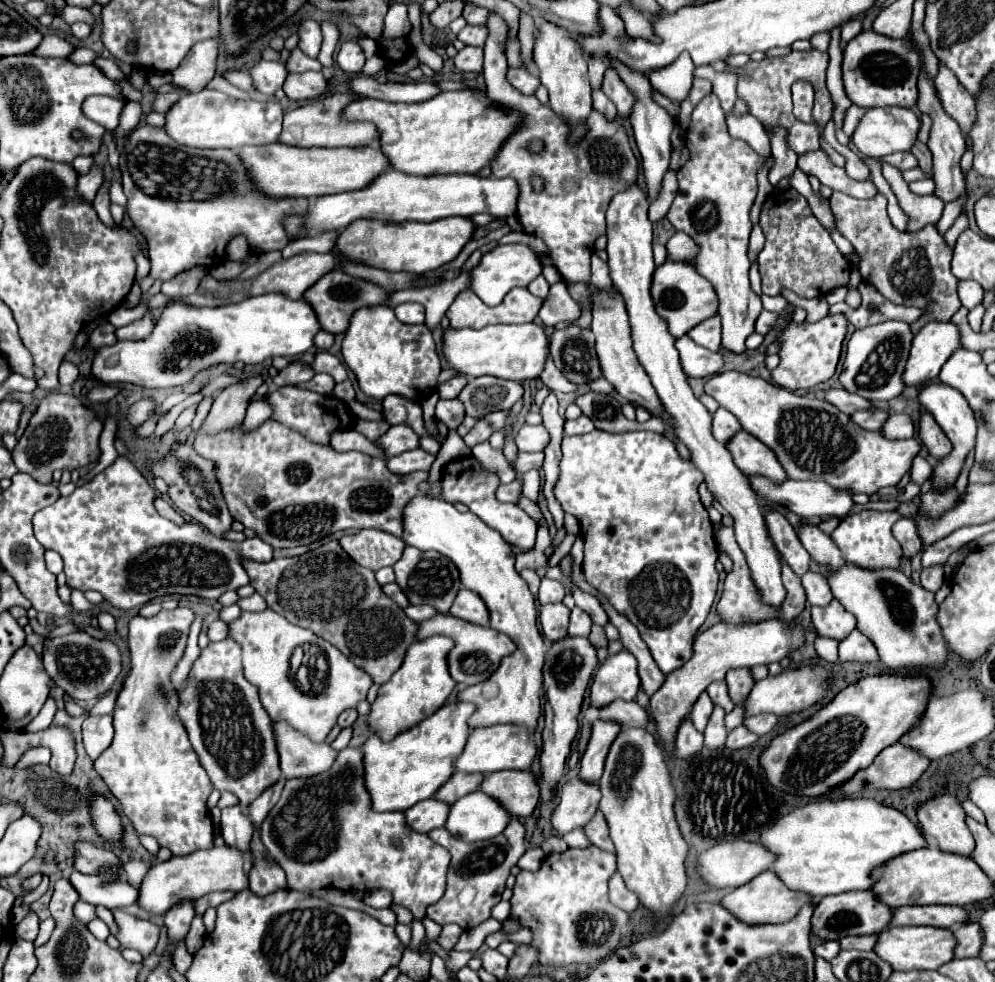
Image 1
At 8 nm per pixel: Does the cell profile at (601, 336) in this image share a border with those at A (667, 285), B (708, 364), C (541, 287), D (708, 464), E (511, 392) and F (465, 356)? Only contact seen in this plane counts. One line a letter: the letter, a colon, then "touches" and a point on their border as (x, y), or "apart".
A: apart
B: apart
C: apart
D: touches (639, 360)
E: apart
F: apart

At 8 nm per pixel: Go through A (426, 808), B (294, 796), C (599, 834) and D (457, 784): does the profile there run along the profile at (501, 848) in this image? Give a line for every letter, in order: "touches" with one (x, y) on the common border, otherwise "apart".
A: touches (435, 828)
B: touches (444, 874)
C: apart
D: apart

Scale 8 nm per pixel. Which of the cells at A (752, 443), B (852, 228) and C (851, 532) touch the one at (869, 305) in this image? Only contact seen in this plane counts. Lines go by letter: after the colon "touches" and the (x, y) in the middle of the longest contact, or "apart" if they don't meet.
A: apart
B: touches (893, 302)
C: apart

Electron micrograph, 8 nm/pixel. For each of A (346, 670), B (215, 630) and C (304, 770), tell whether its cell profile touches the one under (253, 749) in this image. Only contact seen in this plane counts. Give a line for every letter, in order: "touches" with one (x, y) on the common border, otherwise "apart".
A: touches (248, 680)
B: touches (219, 641)
C: touches (276, 749)

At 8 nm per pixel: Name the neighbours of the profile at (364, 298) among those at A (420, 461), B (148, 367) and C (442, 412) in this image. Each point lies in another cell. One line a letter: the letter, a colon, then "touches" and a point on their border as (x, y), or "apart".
A: apart
B: touches (314, 311)
C: apart

